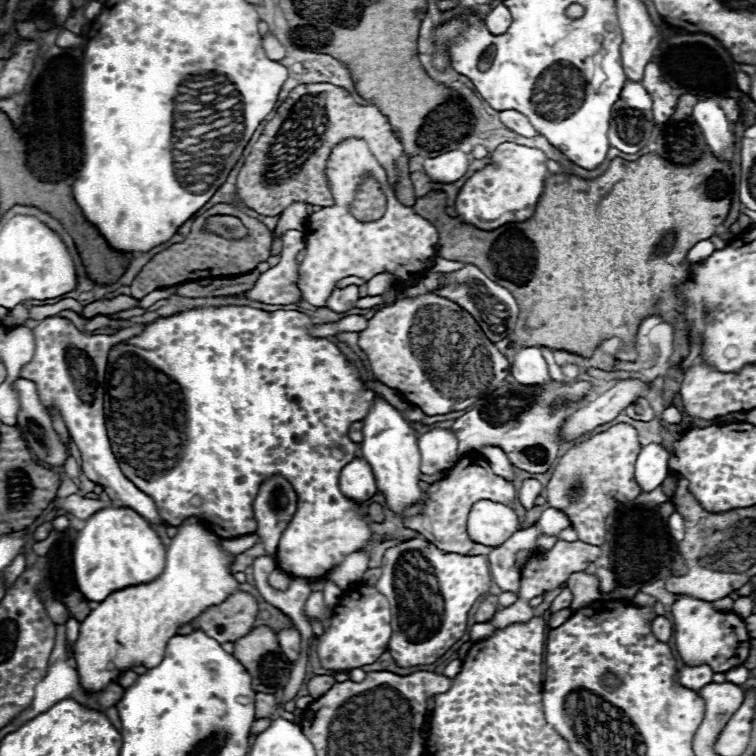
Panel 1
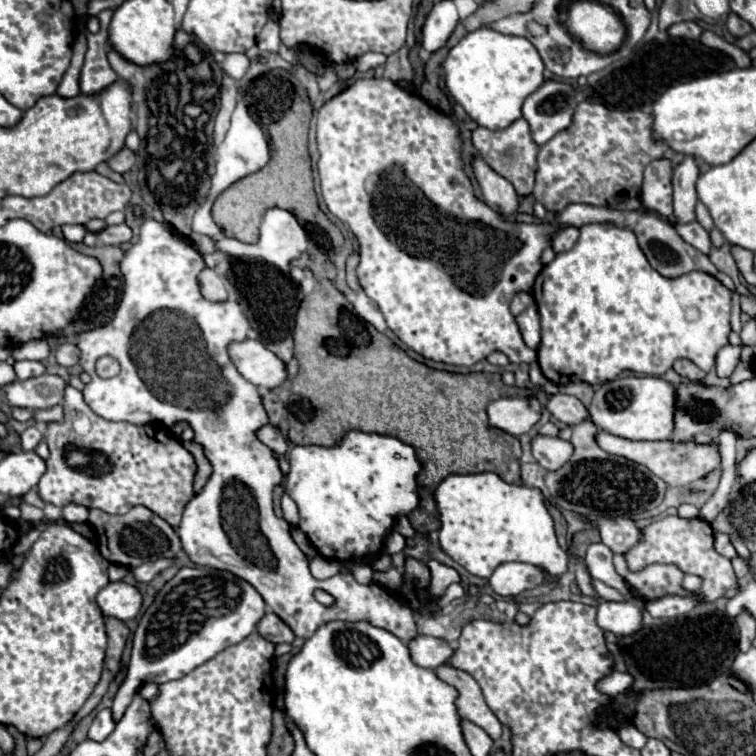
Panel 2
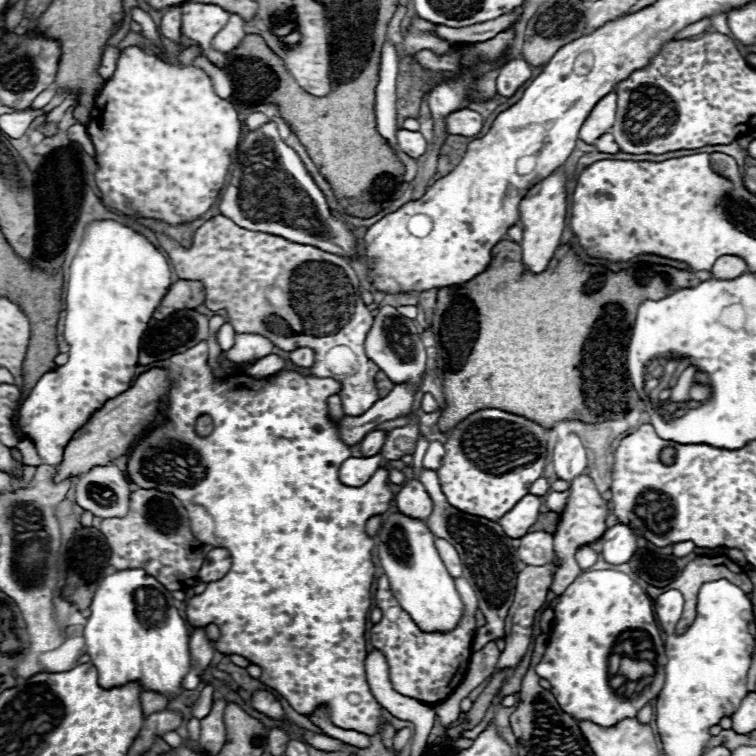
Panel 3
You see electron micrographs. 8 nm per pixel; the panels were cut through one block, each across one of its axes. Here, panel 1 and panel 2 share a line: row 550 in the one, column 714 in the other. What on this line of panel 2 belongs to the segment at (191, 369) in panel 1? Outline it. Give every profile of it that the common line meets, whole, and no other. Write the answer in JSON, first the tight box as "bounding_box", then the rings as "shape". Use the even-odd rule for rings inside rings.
{"bounding_box":[534,224,732,386],"shape":[[[588,224],[580,228],[580,238],[574,248],[556,254],[556,258],[538,274],[534,300],[542,314],[538,364],[542,360],[542,372],[554,384],[588,382],[594,386],[618,378],[624,370],[660,376],[672,368],[678,358],[688,358],[708,372],[714,366],[716,352],[728,344],[732,292],[714,276],[702,272],[664,278],[648,264],[630,230],[620,230],[608,224]]]}

